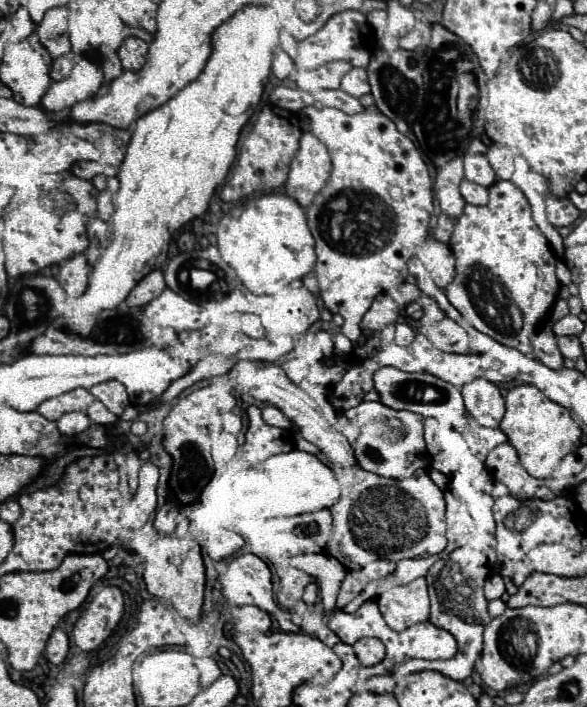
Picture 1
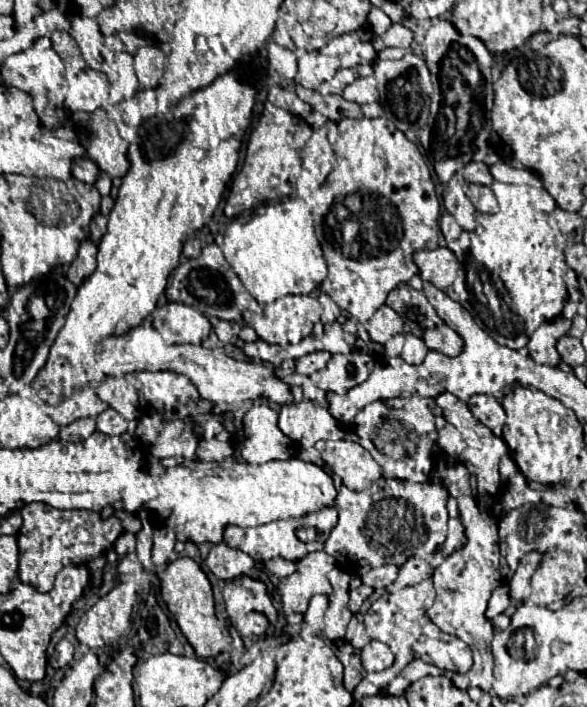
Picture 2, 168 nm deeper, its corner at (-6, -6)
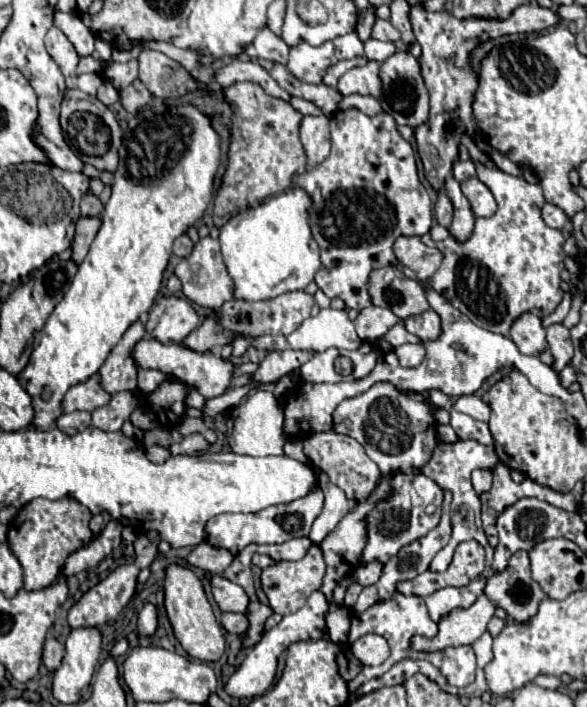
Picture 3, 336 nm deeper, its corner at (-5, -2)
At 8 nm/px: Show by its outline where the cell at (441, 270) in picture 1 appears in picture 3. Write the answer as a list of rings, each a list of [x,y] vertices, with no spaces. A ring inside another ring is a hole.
[[[399,237],[395,241],[399,263],[413,269],[419,281],[429,281],[443,263],[443,253],[437,247],[427,247],[419,237]]]

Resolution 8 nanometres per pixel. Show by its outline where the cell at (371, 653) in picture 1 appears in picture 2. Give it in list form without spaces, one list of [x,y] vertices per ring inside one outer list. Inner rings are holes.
[[[370,641],[362,647],[362,665],[366,671],[382,671],[394,663],[394,655],[388,645],[380,641]]]

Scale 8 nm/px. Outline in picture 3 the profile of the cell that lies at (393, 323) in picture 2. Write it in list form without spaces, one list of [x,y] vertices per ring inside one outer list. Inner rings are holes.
[[[371,305],[371,307],[367,307],[367,309],[363,309],[363,311],[359,313],[359,317],[355,319],[355,327],[357,327],[357,335],[359,335],[365,343],[375,343],[375,341],[381,339],[397,321],[399,321],[399,317],[397,317],[391,309]]]

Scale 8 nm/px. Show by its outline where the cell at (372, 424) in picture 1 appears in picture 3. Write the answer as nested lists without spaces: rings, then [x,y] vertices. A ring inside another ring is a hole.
[[[375,383],[363,395],[345,399],[333,415],[333,431],[357,439],[367,455],[377,463],[383,475],[389,473],[421,473],[423,465],[429,463],[433,449],[437,447],[435,417],[431,415],[425,395],[401,393],[391,383]]]

